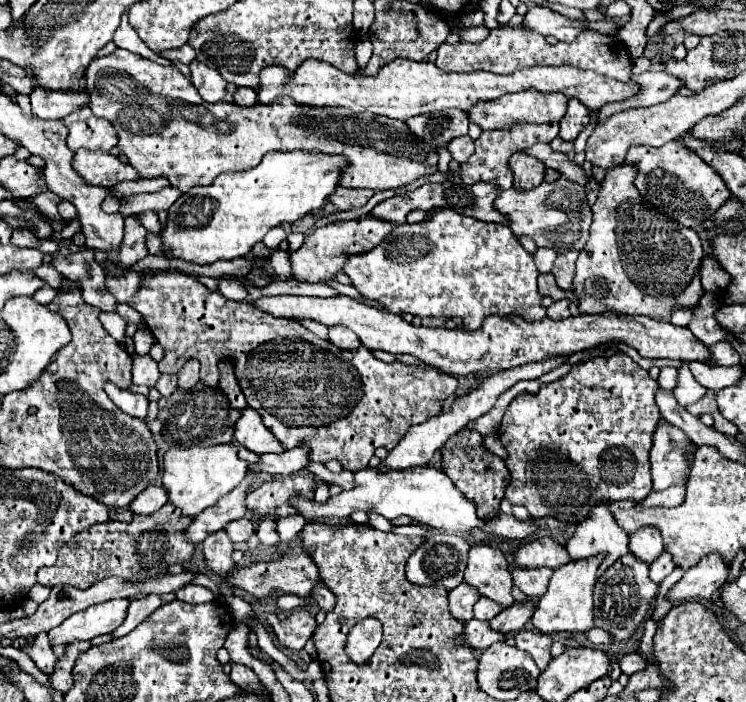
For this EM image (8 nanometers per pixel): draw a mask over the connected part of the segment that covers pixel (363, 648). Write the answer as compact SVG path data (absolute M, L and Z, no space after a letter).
M363 618L351 628L347 636L345 654L355 664L367 664L379 644L381 644L381 622L377 618Z

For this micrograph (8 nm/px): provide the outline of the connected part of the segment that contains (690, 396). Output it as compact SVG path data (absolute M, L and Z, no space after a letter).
M683 362L677 370L679 370L679 378L677 378L677 386L675 386L675 390L673 390L677 402L683 404L683 406L697 402L697 400L707 392L707 388L703 388L703 386L693 378L687 362Z

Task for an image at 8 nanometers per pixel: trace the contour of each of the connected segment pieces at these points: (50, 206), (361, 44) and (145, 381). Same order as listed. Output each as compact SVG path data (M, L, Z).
M43 192L43 194L39 194L39 196L33 198L35 206L39 206L39 210L43 210L43 212L49 216L51 226L56 232L60 232L63 228L62 218L57 208L57 202L59 202L59 200L61 200L61 198L59 198L55 192Z
M363 38L363 40L357 42L357 46L355 46L355 56L357 56L359 68L365 68L365 66L367 66L367 62L369 62L369 58L371 58L371 52L373 52L373 46L371 46L369 38Z
M149 354L133 356L133 384L153 388L157 384L159 376L161 376L161 372L157 368L157 362Z

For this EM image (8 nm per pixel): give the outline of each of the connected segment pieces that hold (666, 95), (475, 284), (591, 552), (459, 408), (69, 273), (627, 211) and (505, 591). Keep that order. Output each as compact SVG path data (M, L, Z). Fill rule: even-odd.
M643 72L643 74L633 74L631 78L641 86L639 94L631 100L623 100L623 102L617 102L617 104L613 102L611 106L605 106L597 114L599 122L603 122L603 118L609 118L611 114L615 114L619 110L643 108L643 106L667 102L671 96L675 96L679 92L679 88L683 88L683 80L677 78L677 76L671 76L667 72Z
M449 208L427 210L427 216L419 224L399 224L383 238L379 246L369 252L353 254L347 258L343 272L351 278L359 296L371 302L379 302L387 312L425 316L461 318L465 328L479 328L487 314L519 314L529 320L545 316L541 296L537 292L539 270L533 256L519 244L515 234L507 226L485 224L475 218L463 216Z
M599 502L585 522L575 528L575 534L567 542L571 560L605 554L599 568L599 576L623 554L629 552L629 536L619 530L613 514L609 512L609 502Z
M551 356L551 358L545 358L543 362L533 362L533 364L527 364L527 366L519 366L515 370L499 370L491 376L487 376L481 384L477 384L471 392L463 394L463 396L457 396L451 410L449 412L441 412L439 416L423 422L423 424L417 424L417 426L411 426L411 430L401 438L401 442L389 452L389 456L385 460L381 460L379 464L379 470L381 472L389 472L389 470L405 470L405 468L413 468L413 466L425 466L433 454L453 436L457 434L459 430L463 430L469 422L477 420L479 416L487 414L495 400L505 392L509 390L511 386L515 386L519 380L535 380L547 372L551 372L553 368L559 368L561 364L569 362L569 356Z
M91 248L67 256L55 252L51 256L51 266L81 290L83 300L89 306L107 312L115 310L117 302L105 290L105 270L95 262Z
M619 164L607 170L607 176L601 184L601 192L597 202L593 204L593 224L587 246L581 250L577 258L577 274L575 274L575 294L579 296L579 310L585 314L601 314L601 312L619 312L619 314L643 314L655 320L669 320L675 310L675 298L685 290L691 282L699 262L705 252L699 242L699 234L687 226L677 224L675 220L659 214L651 208L635 188L637 166ZM637 274L637 282L631 278Z
M473 544L469 550L469 564L465 570L465 582L475 586L481 596L491 598L505 608L511 606L511 572L505 554L491 544Z

